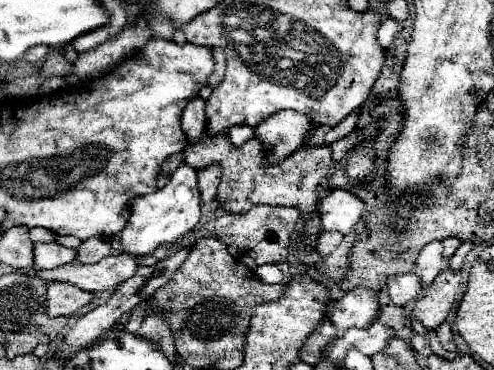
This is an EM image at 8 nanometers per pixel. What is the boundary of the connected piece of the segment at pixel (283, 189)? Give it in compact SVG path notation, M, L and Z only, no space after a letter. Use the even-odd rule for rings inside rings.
M206 132L198 138L198 140L192 140L186 150L184 150L184 158L186 162L194 168L194 170L204 170L212 164L218 164L220 170L222 170L222 176L220 176L220 184L218 184L218 204L220 208L224 208L228 214L246 214L252 206L256 204L270 204L270 206L292 206L292 208L298 208L300 214L302 214L302 220L304 220L304 228L298 232L298 238L296 238L296 246L300 252L310 252L316 248L318 244L318 234L322 232L320 230L320 218L318 218L318 186L324 182L324 178L330 174L330 166L332 166L332 158L330 158L330 146L328 144L320 144L320 146L302 146L300 150L296 150L294 154L286 156L282 162L278 164L268 164L266 162L266 150L264 150L264 144L254 136L250 138L248 142L244 142L242 146L232 146L230 138L228 138L228 132L224 134L214 134L214 136L208 136Z

